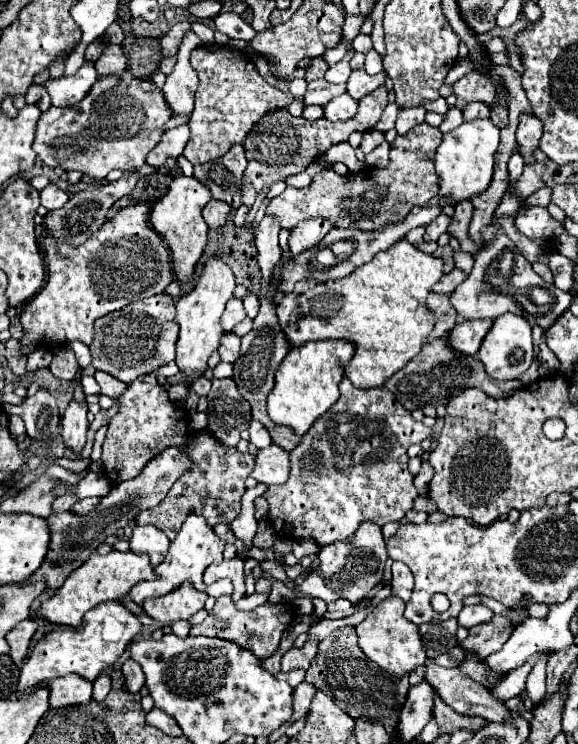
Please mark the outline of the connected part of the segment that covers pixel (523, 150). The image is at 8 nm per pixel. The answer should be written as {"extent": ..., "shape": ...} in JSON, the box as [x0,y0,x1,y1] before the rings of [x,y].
{"extent":[516,112,542,164],"shape":[[[528,112],[520,114],[520,124],[518,124],[518,132],[516,132],[516,140],[520,144],[520,154],[524,156],[526,164],[532,164],[532,152],[538,148],[542,136],[542,122],[538,118],[534,118]]]}

